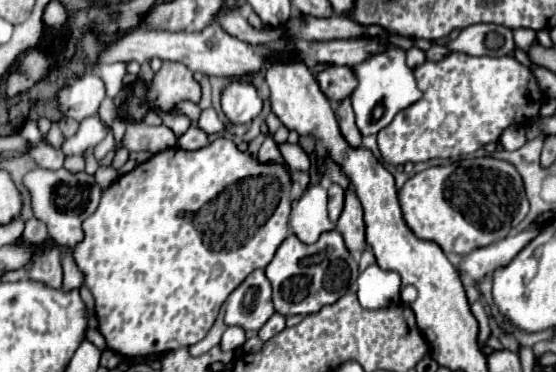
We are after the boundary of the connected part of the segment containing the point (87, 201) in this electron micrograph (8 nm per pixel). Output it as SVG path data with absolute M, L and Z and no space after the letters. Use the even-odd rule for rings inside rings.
M36 167L32 171L28 171L22 179L24 187L30 191L30 199L32 199L32 211L34 217L40 219L42 223L46 223L48 227L48 237L58 245L64 247L62 251L62 267L64 267L64 291L70 289L78 289L84 283L82 273L78 271L76 263L74 263L74 249L76 245L84 239L84 231L82 231L82 221L96 211L100 197L102 197L102 189L98 187L94 175L88 175L86 171L78 171L72 173L68 169L58 169L58 171L50 171L50 169L42 169Z

